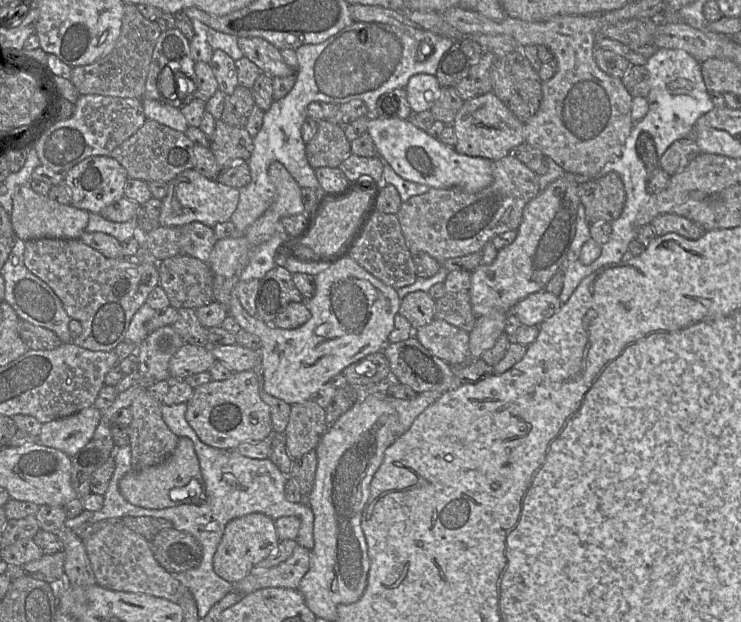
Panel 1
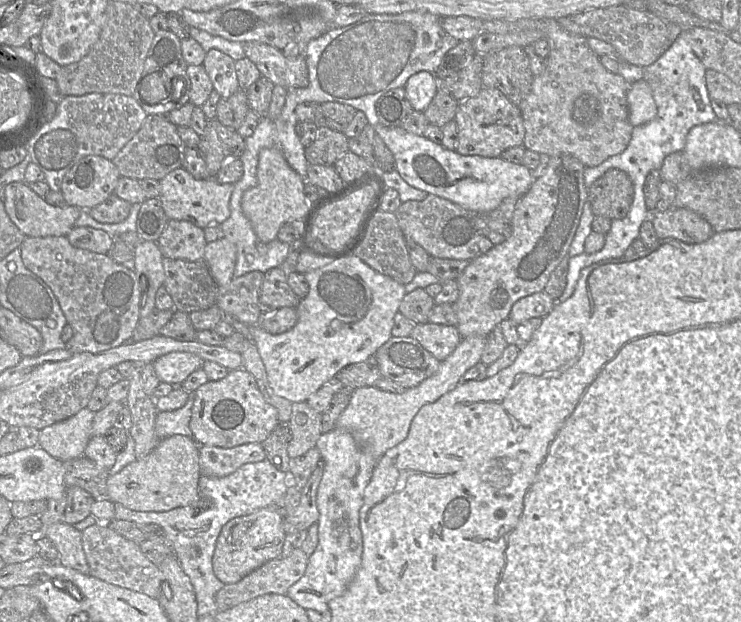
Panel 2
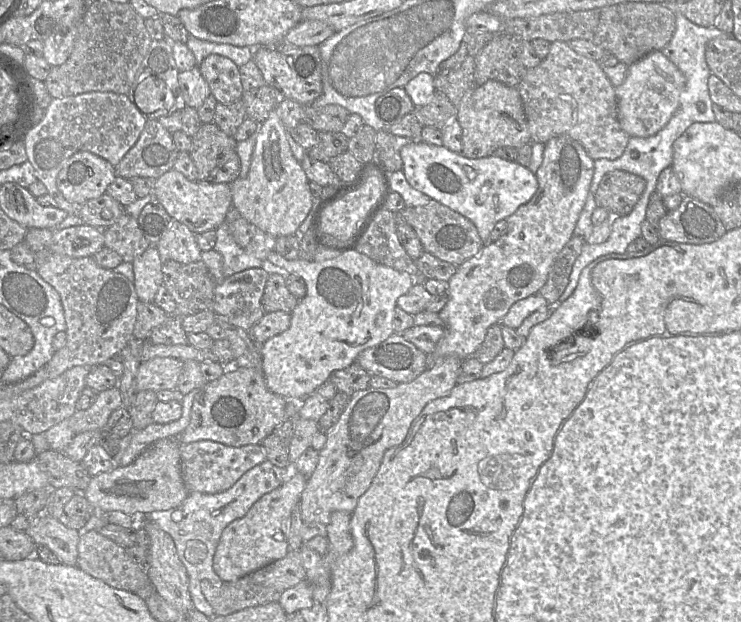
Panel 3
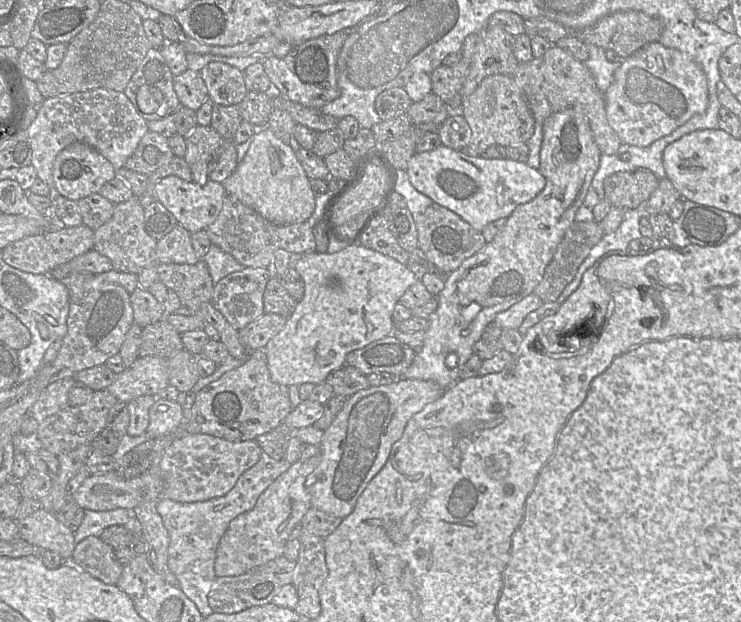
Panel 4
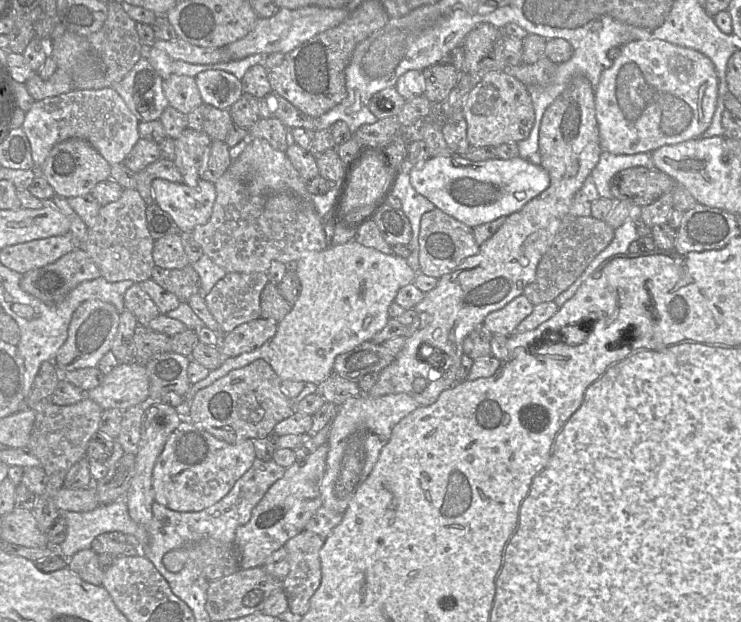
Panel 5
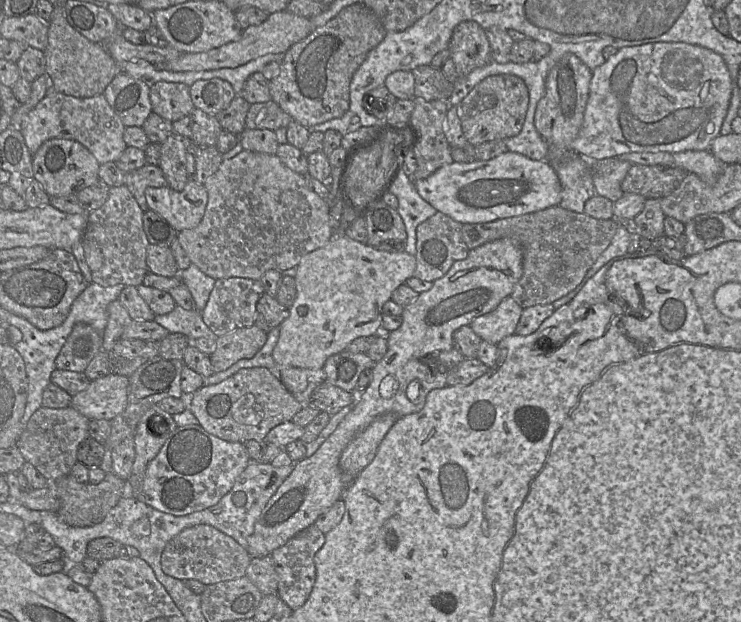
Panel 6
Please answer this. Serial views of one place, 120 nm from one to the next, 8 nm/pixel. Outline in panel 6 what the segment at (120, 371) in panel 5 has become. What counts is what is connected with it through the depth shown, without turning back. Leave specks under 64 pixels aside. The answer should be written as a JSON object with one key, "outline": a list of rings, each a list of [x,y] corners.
{"outline":[[[110,373],[72,396],[70,406],[89,420],[112,420],[127,406],[129,378]]]}

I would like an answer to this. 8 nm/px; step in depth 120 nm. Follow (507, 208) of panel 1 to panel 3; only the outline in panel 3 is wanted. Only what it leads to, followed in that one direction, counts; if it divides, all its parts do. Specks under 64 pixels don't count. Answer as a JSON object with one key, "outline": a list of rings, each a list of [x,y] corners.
{"outline":[[[431,199],[424,206],[405,207],[401,215],[414,229],[424,252],[456,266],[476,256],[485,245],[481,241],[477,228],[469,219],[435,200]]]}

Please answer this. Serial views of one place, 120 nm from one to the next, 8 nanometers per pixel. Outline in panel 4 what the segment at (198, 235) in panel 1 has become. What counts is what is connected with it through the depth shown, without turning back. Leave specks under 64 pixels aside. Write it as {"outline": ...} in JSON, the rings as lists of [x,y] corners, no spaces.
{"outline":[[[180,224],[157,240],[156,257],[159,264],[195,264],[202,259],[192,246],[191,233]]]}

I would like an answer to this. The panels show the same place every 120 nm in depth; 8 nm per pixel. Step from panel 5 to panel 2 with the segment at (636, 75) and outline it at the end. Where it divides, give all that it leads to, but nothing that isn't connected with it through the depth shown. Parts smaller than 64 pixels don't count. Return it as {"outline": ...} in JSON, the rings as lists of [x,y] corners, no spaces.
{"outline":[[[644,79],[629,85],[627,103],[629,121],[634,127],[653,120],[657,115],[652,90]]]}

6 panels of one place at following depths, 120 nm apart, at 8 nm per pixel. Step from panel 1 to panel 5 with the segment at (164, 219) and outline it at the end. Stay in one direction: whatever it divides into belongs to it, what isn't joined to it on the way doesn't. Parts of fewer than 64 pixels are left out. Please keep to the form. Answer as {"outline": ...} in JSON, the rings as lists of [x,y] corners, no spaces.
{"outline":[[[155,179],[151,189],[155,203],[172,217],[180,232],[192,232],[210,220],[216,200],[213,183],[201,179],[197,186],[190,187]]]}

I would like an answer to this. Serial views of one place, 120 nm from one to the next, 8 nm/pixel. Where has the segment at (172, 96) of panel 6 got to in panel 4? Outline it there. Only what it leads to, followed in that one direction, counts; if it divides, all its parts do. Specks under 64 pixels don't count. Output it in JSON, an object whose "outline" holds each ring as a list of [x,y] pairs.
{"outline":[[[187,69],[174,76],[174,90],[182,106],[198,110],[208,98],[208,91],[198,71]]]}

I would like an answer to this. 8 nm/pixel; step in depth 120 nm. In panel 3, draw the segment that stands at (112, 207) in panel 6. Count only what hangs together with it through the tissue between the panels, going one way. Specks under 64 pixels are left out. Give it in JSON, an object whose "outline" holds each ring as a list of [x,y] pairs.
{"outline":[[[124,212],[104,232],[104,246],[118,253],[124,262],[132,262],[149,246],[149,241],[138,226],[137,219]]]}

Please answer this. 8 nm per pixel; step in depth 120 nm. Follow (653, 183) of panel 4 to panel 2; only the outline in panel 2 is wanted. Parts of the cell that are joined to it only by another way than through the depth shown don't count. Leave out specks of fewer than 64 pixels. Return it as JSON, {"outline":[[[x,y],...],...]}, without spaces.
{"outline":[[[619,169],[607,170],[587,188],[587,201],[593,214],[610,220],[625,218],[633,197],[632,180]]]}

